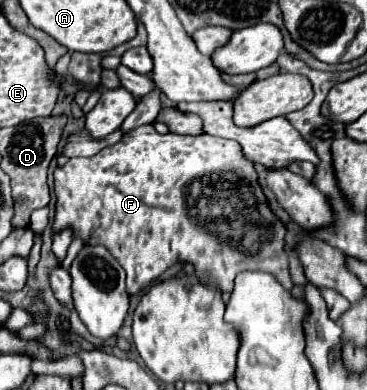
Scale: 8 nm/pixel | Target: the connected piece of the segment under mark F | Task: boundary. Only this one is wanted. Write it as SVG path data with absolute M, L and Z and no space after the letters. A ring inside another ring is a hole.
M144 125L138 127L136 131L132 131L132 135L122 137L116 145L104 147L100 153L96 153L94 157L86 159L86 157L72 157L68 159L66 165L58 167L54 171L54 195L56 195L56 211L54 211L54 223L52 223L52 235L60 233L64 229L72 229L72 237L80 237L84 241L84 245L104 245L112 257L124 267L126 271L126 285L128 285L128 295L138 295L144 287L148 287L156 277L160 277L168 267L172 267L176 261L182 263L192 263L196 269L196 277L200 283L204 285L212 285L222 293L230 293L234 289L234 277L240 271L266 271L270 275L276 277L276 281L284 287L284 289L292 289L292 279L288 275L288 253L284 251L286 245L286 223L282 223L270 209L266 195L262 193L262 187L258 183L258 173L254 169L254 163L248 161L242 153L242 147L236 141L228 141L228 139L220 139L220 137L212 137L208 133L204 135L176 135L176 133L166 133L160 135L158 131L154 131L152 125Z

